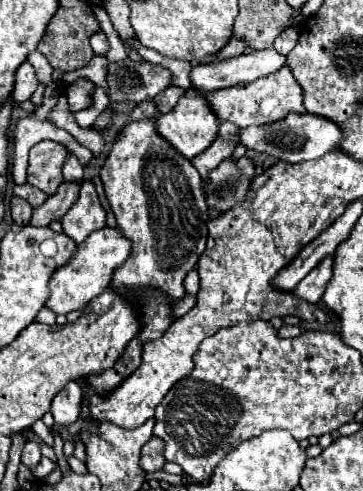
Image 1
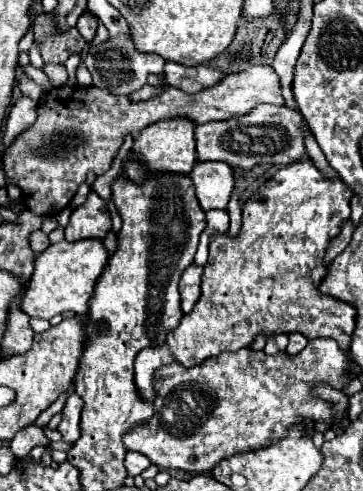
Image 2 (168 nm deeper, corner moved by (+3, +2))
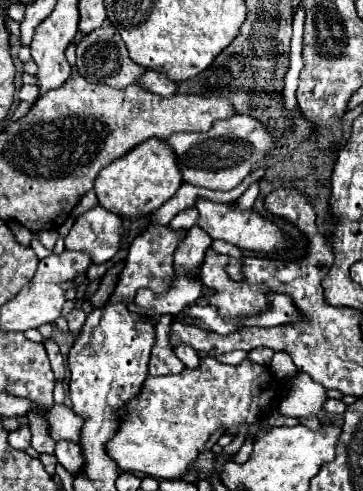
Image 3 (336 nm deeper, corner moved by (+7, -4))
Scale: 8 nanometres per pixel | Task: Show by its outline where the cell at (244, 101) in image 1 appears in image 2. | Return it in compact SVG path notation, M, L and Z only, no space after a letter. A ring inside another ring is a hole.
M252 65L242 73L228 75L220 85L192 95L170 87L140 103L130 103L128 97L116 97L96 87L56 87L40 101L34 127L20 133L6 149L6 179L20 185L26 209L44 217L54 217L72 201L78 185L86 181L88 171L102 175L110 167L126 133L134 135L150 123L180 115L190 117L194 123L226 121L242 117L262 103L284 105L280 77L272 65Z

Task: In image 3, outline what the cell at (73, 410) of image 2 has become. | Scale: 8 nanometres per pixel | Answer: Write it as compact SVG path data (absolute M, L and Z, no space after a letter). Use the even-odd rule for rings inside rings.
M56 443L56 459L58 463L72 475L80 475L84 467L84 457L80 453L80 447L74 443Z

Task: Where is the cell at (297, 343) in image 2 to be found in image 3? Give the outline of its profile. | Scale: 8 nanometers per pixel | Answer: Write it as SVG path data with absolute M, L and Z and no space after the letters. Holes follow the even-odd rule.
M274 353L274 357L272 357L272 363L270 363L270 371L272 371L272 375L276 377L276 379L280 379L280 381L288 381L288 379L292 379L296 373L298 373L298 369L296 369L296 365L292 363L292 359L290 359L290 355L288 353Z

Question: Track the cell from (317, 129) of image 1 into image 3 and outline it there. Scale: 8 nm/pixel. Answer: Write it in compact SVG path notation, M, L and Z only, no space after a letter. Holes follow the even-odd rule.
M234 115L230 119L216 121L206 133L176 133L166 141L166 145L172 149L180 165L184 183L230 191L250 173L254 163L258 163L264 153L272 151L274 137L254 117Z

